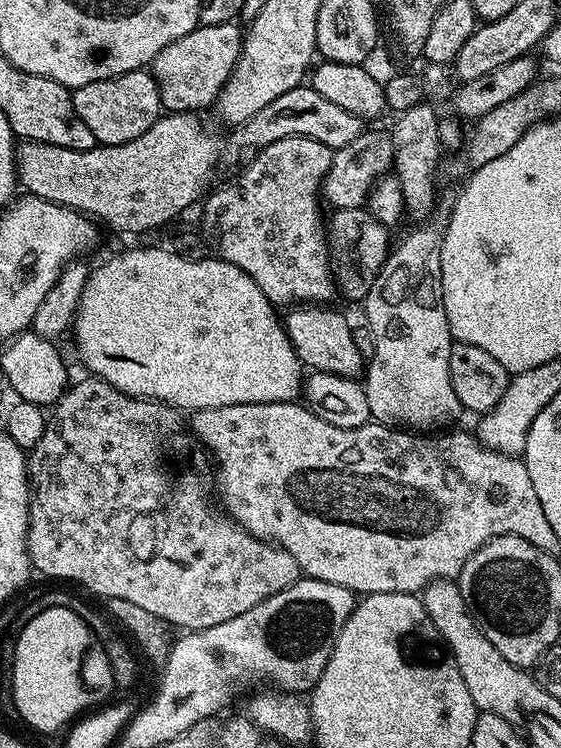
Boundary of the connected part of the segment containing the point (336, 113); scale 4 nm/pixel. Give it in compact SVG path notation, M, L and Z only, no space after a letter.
M301 86L294 90L286 90L286 94L274 98L270 106L262 106L262 110L254 114L254 118L233 127L229 131L232 133L229 134L228 141L225 144L223 141L222 160L223 163L225 160L228 164L247 166L259 152L266 150L266 146L291 136L309 136L335 150L342 146L350 146L350 142L354 142L354 138L358 138L365 128L365 121L359 116L342 110L342 106L329 102L327 98L322 98L322 94L315 92L311 86Z

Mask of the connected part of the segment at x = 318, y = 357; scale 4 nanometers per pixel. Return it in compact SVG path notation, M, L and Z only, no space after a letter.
M306 304L291 309L289 316L283 317L284 328L288 331L290 342L298 354L301 365L312 372L338 374L351 380L363 377L366 371L366 358L358 354L354 343L353 325L332 306Z

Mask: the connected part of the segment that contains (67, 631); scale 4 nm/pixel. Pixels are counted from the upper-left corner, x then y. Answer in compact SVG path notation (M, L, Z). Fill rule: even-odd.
M52 608L44 609L37 617L31 618L26 623L24 628L19 629L18 635L15 637L15 648L13 650L13 660L10 663L13 670L13 702L16 704L17 717L21 717L32 728L37 728L40 732L56 732L63 724L65 726L71 725L81 714L87 713L89 710L95 709L97 706L103 705L108 699L107 696L114 692L116 688L116 679L112 673L110 666L110 658L105 654L103 646L100 641L88 627L86 622L78 614L74 614L74 610L68 608Z

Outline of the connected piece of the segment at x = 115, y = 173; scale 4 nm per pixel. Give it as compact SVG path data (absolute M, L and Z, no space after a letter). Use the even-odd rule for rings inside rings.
M168 112L167 114L161 115L160 119L154 122L154 126L150 126L150 130L146 130L146 134L142 134L130 142L102 144L90 150L70 150L66 146L54 146L53 144L34 142L33 140L25 140L17 143L16 177L19 187L25 193L37 196L38 198L46 198L55 204L72 208L75 212L82 212L89 218L95 218L101 225L109 224L110 227L117 228L120 232L152 232L155 228L160 228L163 224L170 223L179 212L186 211L196 199L199 201L209 191L208 183L211 182L212 175L216 172L216 160L218 164L218 140L216 144L211 130L199 120L200 118L194 112Z

